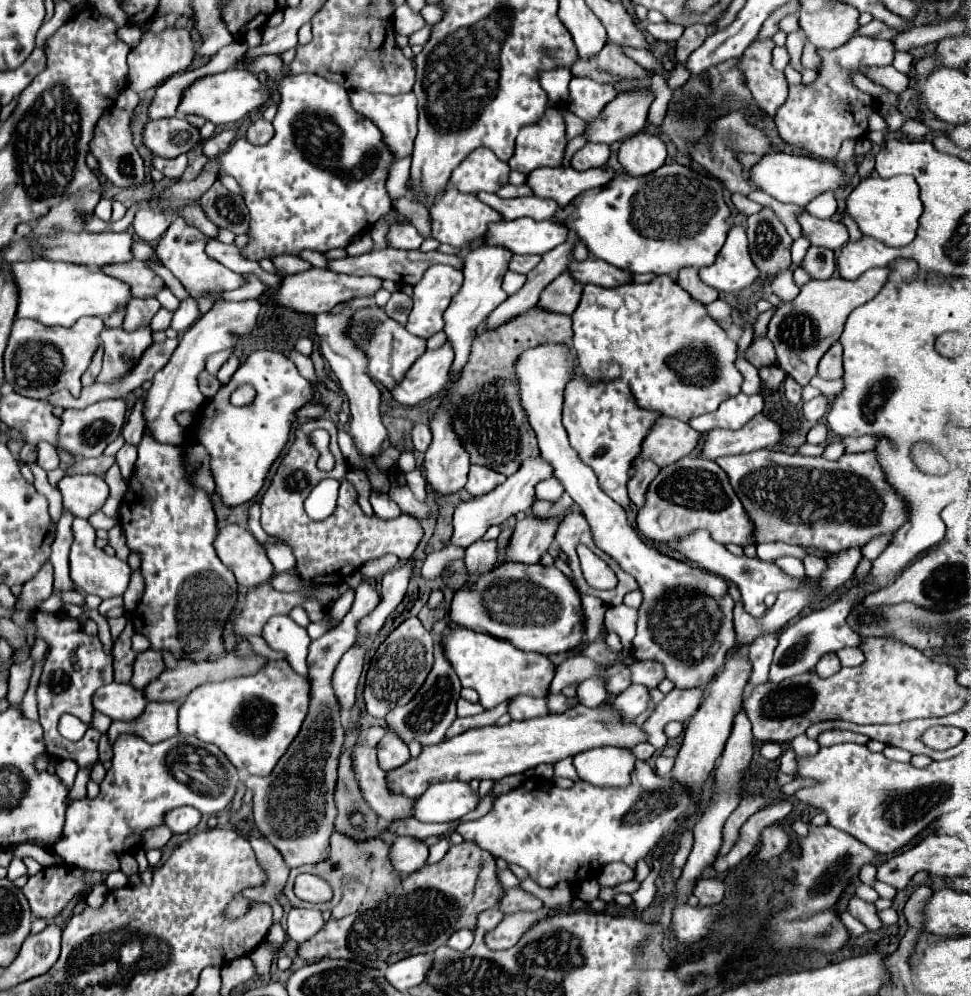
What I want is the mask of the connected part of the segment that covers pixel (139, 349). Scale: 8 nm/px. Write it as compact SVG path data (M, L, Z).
M108 327L100 335L104 345L104 363L98 381L112 381L128 373L152 343L152 329L138 327L126 331L122 327Z

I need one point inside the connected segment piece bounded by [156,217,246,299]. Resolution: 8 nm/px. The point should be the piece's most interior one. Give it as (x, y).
(182, 249)

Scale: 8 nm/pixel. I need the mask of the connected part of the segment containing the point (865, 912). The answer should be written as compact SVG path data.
M852 895L850 901L848 901L848 913L852 913L852 917L856 917L860 923L864 923L872 931L882 927L880 919L876 915L874 903L868 903L868 901L864 901L864 899L856 897L856 895Z

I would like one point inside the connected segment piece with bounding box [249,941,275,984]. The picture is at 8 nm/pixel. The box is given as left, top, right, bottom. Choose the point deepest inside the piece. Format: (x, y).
(262, 957)

